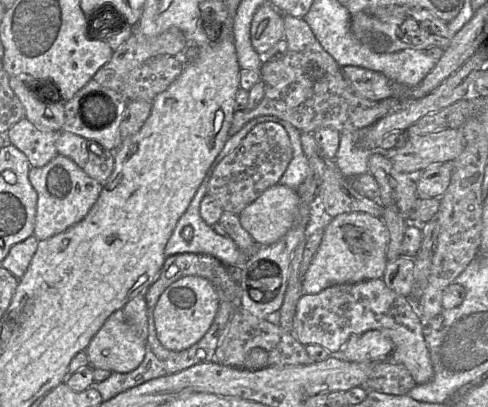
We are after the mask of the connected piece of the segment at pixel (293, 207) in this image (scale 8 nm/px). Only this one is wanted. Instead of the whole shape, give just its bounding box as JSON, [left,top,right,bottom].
[238,184,297,246]

